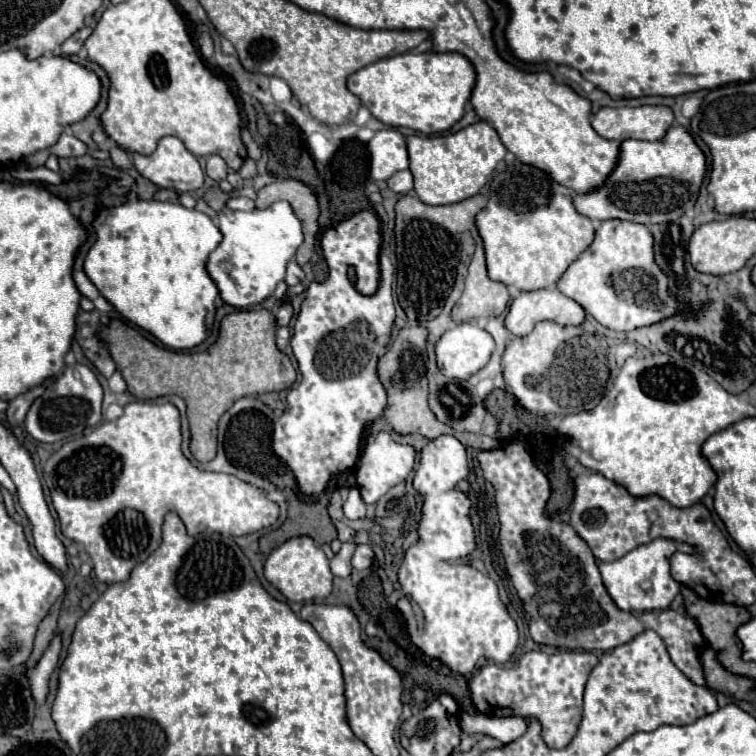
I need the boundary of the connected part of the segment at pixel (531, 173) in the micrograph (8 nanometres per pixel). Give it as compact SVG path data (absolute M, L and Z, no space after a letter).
M519 161L493 173L487 187L487 205L475 215L475 225L485 247L487 271L493 281L513 285L519 291L545 289L557 283L557 275L561 275L561 271L565 271L565 267L569 267L569 263L589 247L595 231L595 223L589 217L579 215L573 207L571 195L573 191L569 187L553 181L545 171Z

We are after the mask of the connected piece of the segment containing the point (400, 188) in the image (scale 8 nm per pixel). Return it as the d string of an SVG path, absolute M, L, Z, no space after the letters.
M405 169L405 171L395 173L395 175L387 181L387 187L389 187L393 193L401 193L401 195L409 193L409 191L413 189L413 175L411 175L411 171Z

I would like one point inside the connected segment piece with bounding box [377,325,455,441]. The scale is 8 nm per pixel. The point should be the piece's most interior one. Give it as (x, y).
(401, 370)

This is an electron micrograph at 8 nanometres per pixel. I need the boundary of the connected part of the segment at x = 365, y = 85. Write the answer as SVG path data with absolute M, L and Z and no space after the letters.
M403 53L375 61L347 79L347 89L359 97L359 101L387 127L407 127L425 135L441 133L451 129L461 117L463 107L471 97L475 85L475 69L461 53Z

